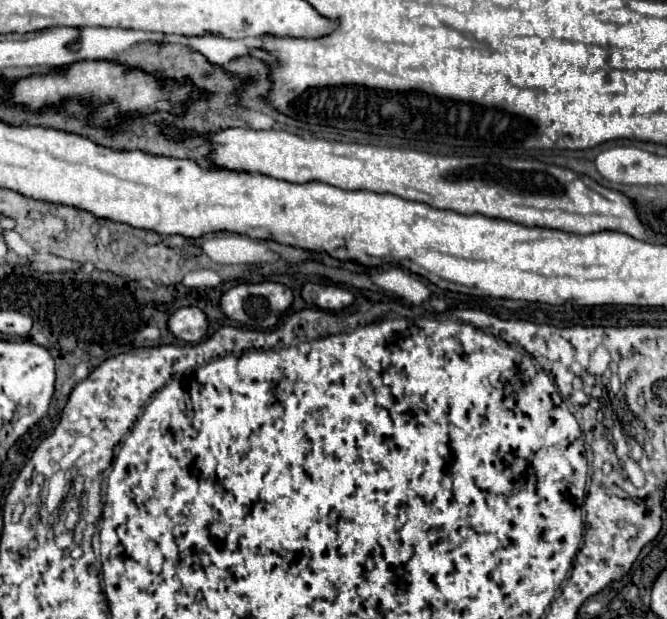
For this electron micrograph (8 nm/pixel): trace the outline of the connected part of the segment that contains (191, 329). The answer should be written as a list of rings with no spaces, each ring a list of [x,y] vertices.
[[[194,306],[178,308],[168,320],[168,330],[180,340],[196,344],[204,338],[208,330],[208,320],[200,308],[194,308]]]

